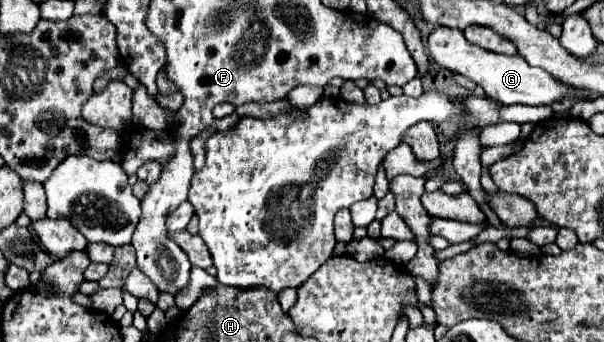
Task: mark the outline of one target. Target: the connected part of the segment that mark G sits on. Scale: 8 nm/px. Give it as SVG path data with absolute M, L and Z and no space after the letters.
M437 27L429 39L427 39L427 49L431 53L431 59L439 65L445 67L453 73L459 73L471 81L475 81L479 87L483 87L487 97L493 97L495 101L503 105L553 105L565 99L579 99L577 87L567 85L547 73L541 67L529 65L523 57L517 55L499 55L487 49L481 49L473 43L469 43L463 35L461 29L449 29L449 27Z

